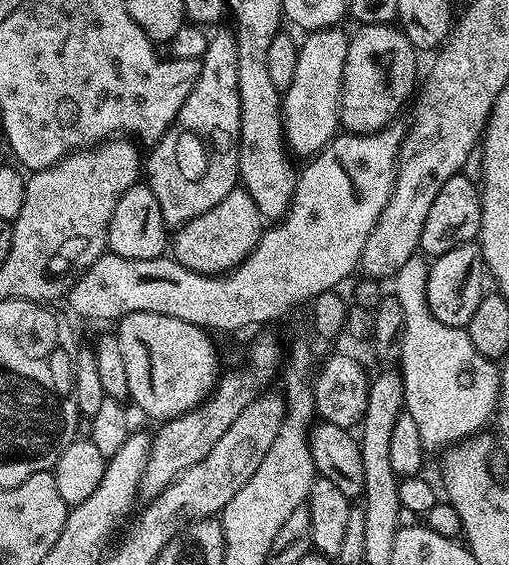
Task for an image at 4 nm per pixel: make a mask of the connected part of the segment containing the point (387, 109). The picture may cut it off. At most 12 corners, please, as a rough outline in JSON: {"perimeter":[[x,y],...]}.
{"perimeter":[[393,24],[349,34],[338,120],[375,133],[415,96],[419,54]]}

